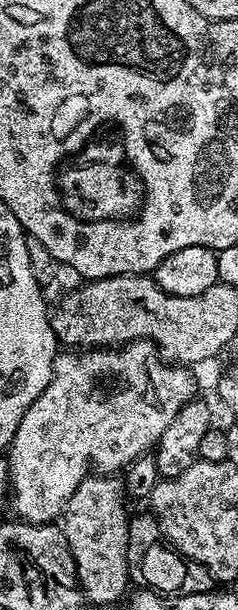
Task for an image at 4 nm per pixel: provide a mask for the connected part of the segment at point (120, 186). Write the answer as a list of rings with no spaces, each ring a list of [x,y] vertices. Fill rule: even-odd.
[[[95,140],[84,146],[58,171],[57,179],[63,208],[84,222],[107,221],[107,214],[127,214],[127,210],[135,206],[135,198],[139,198],[139,186],[135,186],[135,178],[123,170],[123,158],[119,158],[119,150],[115,150],[115,146],[99,146]]]

